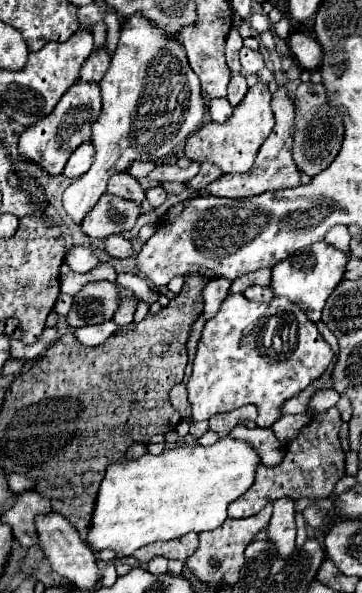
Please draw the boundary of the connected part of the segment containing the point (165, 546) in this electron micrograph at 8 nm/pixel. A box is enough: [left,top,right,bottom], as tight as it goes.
[133,533,197,565]

